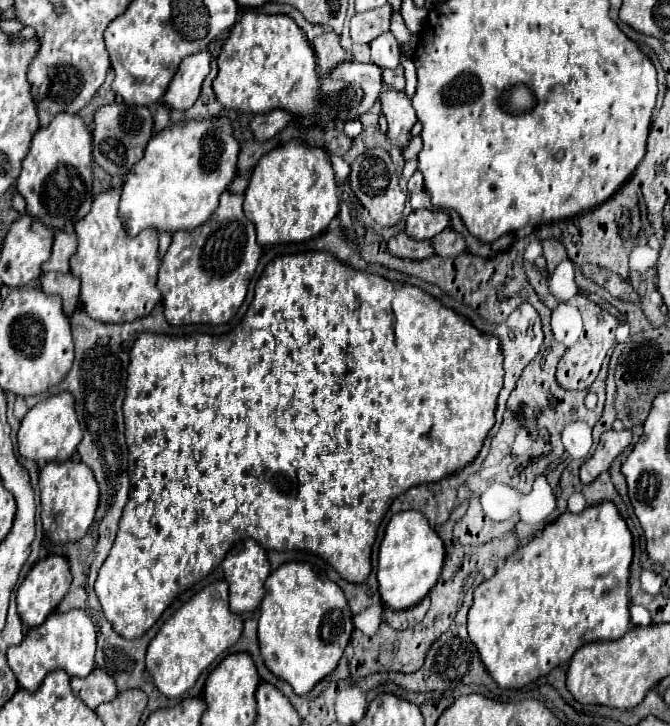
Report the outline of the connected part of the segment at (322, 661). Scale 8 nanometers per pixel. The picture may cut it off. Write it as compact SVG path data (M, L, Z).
M300 561L284 563L270 575L270 595L260 607L260 653L266 667L290 683L296 695L308 695L316 683L338 667L352 631L352 613L346 597L326 575L314 573L308 563Z

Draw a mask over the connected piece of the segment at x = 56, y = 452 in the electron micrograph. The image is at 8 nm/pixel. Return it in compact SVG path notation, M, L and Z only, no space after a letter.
M58 393L34 405L22 419L22 425L18 431L20 455L36 463L68 461L80 441L82 441L82 431L80 431L76 411L74 411L74 397L70 393Z

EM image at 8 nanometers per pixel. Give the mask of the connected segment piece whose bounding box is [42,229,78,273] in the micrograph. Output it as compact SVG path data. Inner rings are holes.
M56 229L54 231L54 245L52 245L52 255L50 259L44 263L44 271L70 271L70 257L76 253L76 247L78 247L78 239L74 233L66 233L66 231L60 231Z

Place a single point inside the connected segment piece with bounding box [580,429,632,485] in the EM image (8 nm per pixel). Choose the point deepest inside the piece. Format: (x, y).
(612, 443)

